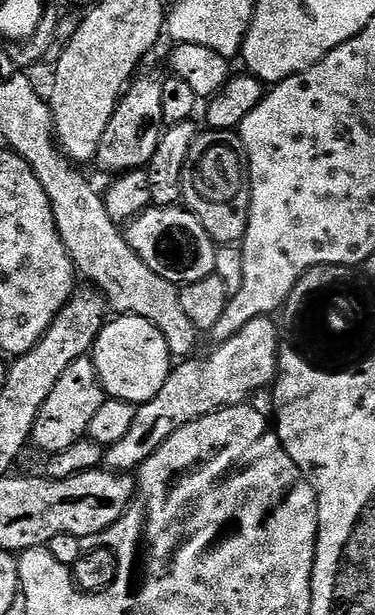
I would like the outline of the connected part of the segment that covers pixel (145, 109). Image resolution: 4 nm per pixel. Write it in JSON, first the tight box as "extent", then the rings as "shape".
{"extent":[95,77,166,175],"shape":[[[140,77],[129,84],[125,94],[116,104],[110,123],[106,123],[106,135],[98,143],[95,164],[101,165],[111,175],[121,175],[143,170],[158,151],[160,135],[166,126],[162,119],[162,81],[156,77]]]}

